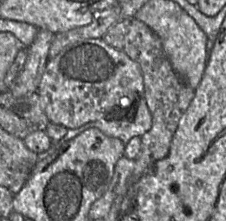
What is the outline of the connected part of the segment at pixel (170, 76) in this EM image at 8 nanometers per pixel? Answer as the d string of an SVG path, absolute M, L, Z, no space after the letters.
M135 17L122 18L108 29L102 39L108 45L124 52L139 64L144 80L144 98L152 116L150 130L141 137L141 153L135 161L135 169L128 185L129 199L132 202L132 190L135 184L156 162L164 159L169 154L179 121L189 107L195 90L175 73L159 37L149 26Z

